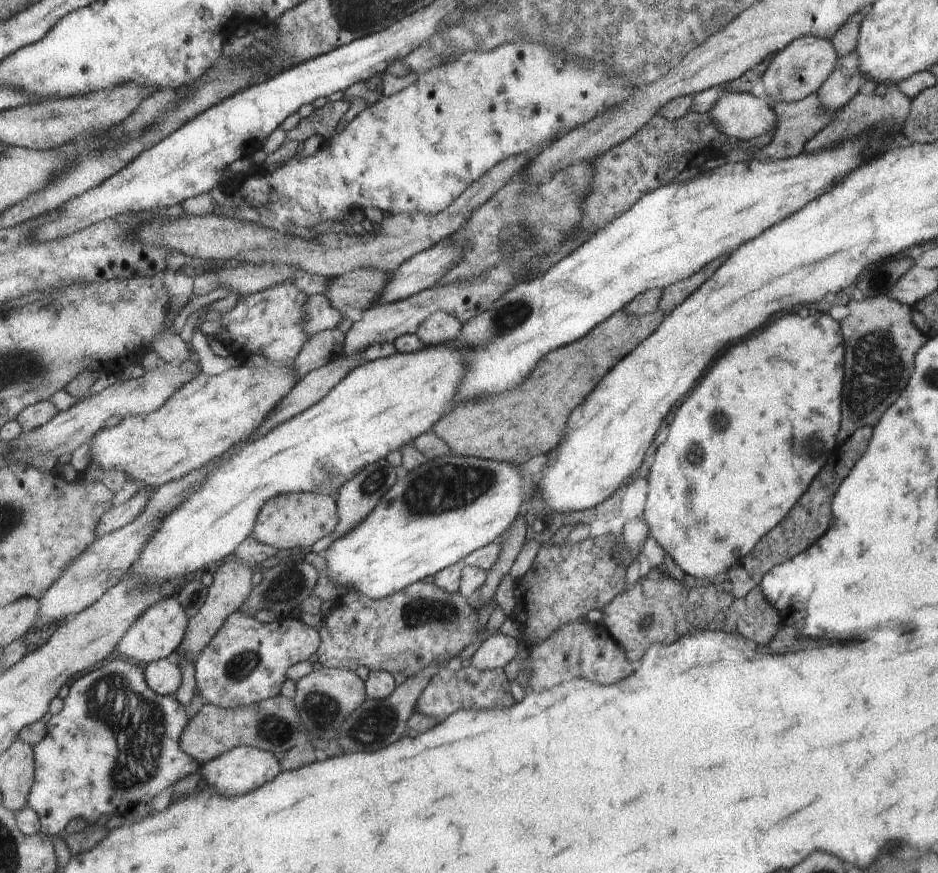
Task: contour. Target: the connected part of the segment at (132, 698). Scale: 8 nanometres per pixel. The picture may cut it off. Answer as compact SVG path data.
M113 659L110 662L106 662L105 666L89 671L69 687L64 699L65 707L57 715L48 717L48 736L46 736L46 740L37 744L35 748L37 752L37 781L30 794L29 805L42 817L42 831L44 833L50 834L52 837L60 837L74 818L85 818L91 825L96 824L106 814L123 815L131 823L140 822L140 820L144 820L144 818L154 814L154 802L164 790L168 790L170 786L174 786L182 778L186 778L190 774L196 774L202 769L200 768L202 763L197 758L194 758L193 755L188 754L181 743L182 736L191 720L186 706L180 702L177 696L158 694L146 680L145 668L135 661L131 659Z

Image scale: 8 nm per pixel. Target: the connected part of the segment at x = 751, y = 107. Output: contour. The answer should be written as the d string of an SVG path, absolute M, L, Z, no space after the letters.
M722 91L709 112L718 130L731 141L749 141L763 134L776 132L776 112L752 93Z

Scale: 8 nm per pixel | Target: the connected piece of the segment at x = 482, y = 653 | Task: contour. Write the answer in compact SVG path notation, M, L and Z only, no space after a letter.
M497 632L480 644L472 658L476 670L503 669L510 661L517 659L519 638Z

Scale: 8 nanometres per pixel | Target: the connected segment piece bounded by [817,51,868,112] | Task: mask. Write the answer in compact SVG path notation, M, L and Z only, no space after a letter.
M856 51L846 56L839 56L834 72L820 86L817 92L818 98L821 98L826 110L836 112L850 102L866 80L868 80L866 74L862 74L858 68Z

